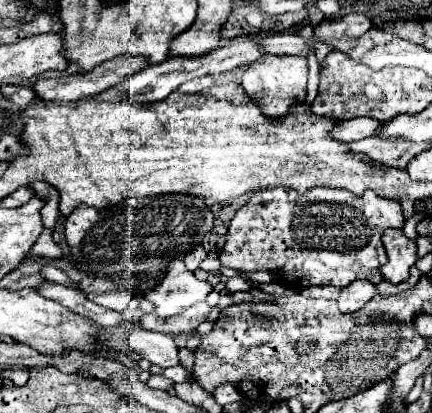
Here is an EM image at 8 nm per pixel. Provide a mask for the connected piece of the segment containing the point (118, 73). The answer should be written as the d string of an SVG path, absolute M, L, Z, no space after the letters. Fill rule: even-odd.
M113 57L87 73L41 79L33 85L33 91L37 91L43 101L79 101L133 77L149 65L151 63L143 61L143 57Z

